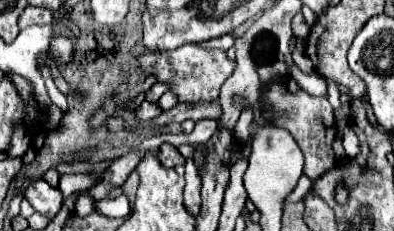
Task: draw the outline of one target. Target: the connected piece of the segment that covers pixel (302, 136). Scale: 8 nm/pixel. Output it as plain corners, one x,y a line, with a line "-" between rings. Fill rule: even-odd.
280,79
264,89
264,101
268,107
272,107
272,109
276,109
276,113
280,113
280,117
274,121
274,125
288,127
288,131
294,135
296,143
300,145
300,149
304,153
304,173
312,181
316,181
316,177
320,177
322,173
326,173
328,169
332,169
336,165
336,155
332,151
332,141
336,139
336,125
334,125
334,117
332,117
332,105
328,103
326,97
320,99
320,97
308,95
306,91
302,91
298,87
298,83
294,79

